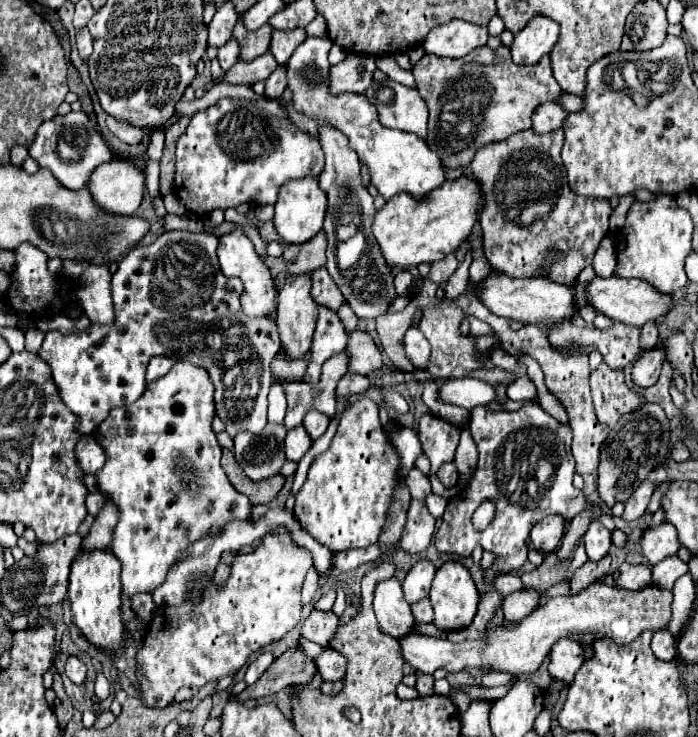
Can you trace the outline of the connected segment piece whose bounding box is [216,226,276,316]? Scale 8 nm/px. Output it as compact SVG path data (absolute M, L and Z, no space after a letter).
M240 226L218 238L216 254L218 254L218 260L220 260L222 272L226 276L236 276L236 278L240 278L244 282L244 298L242 298L244 312L248 312L252 316L272 314L276 310L276 290L272 286L270 270L266 268L262 258L256 254L254 244L250 242L250 238L244 234L244 230Z

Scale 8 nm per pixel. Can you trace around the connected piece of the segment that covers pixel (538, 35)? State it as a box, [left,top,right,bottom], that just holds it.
[512,16,560,64]

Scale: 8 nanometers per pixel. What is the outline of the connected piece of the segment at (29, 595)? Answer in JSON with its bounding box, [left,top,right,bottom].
[2,534,80,612]

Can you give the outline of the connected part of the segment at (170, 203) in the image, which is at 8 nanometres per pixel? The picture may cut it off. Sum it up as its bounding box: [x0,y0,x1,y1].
[164,194,186,216]

